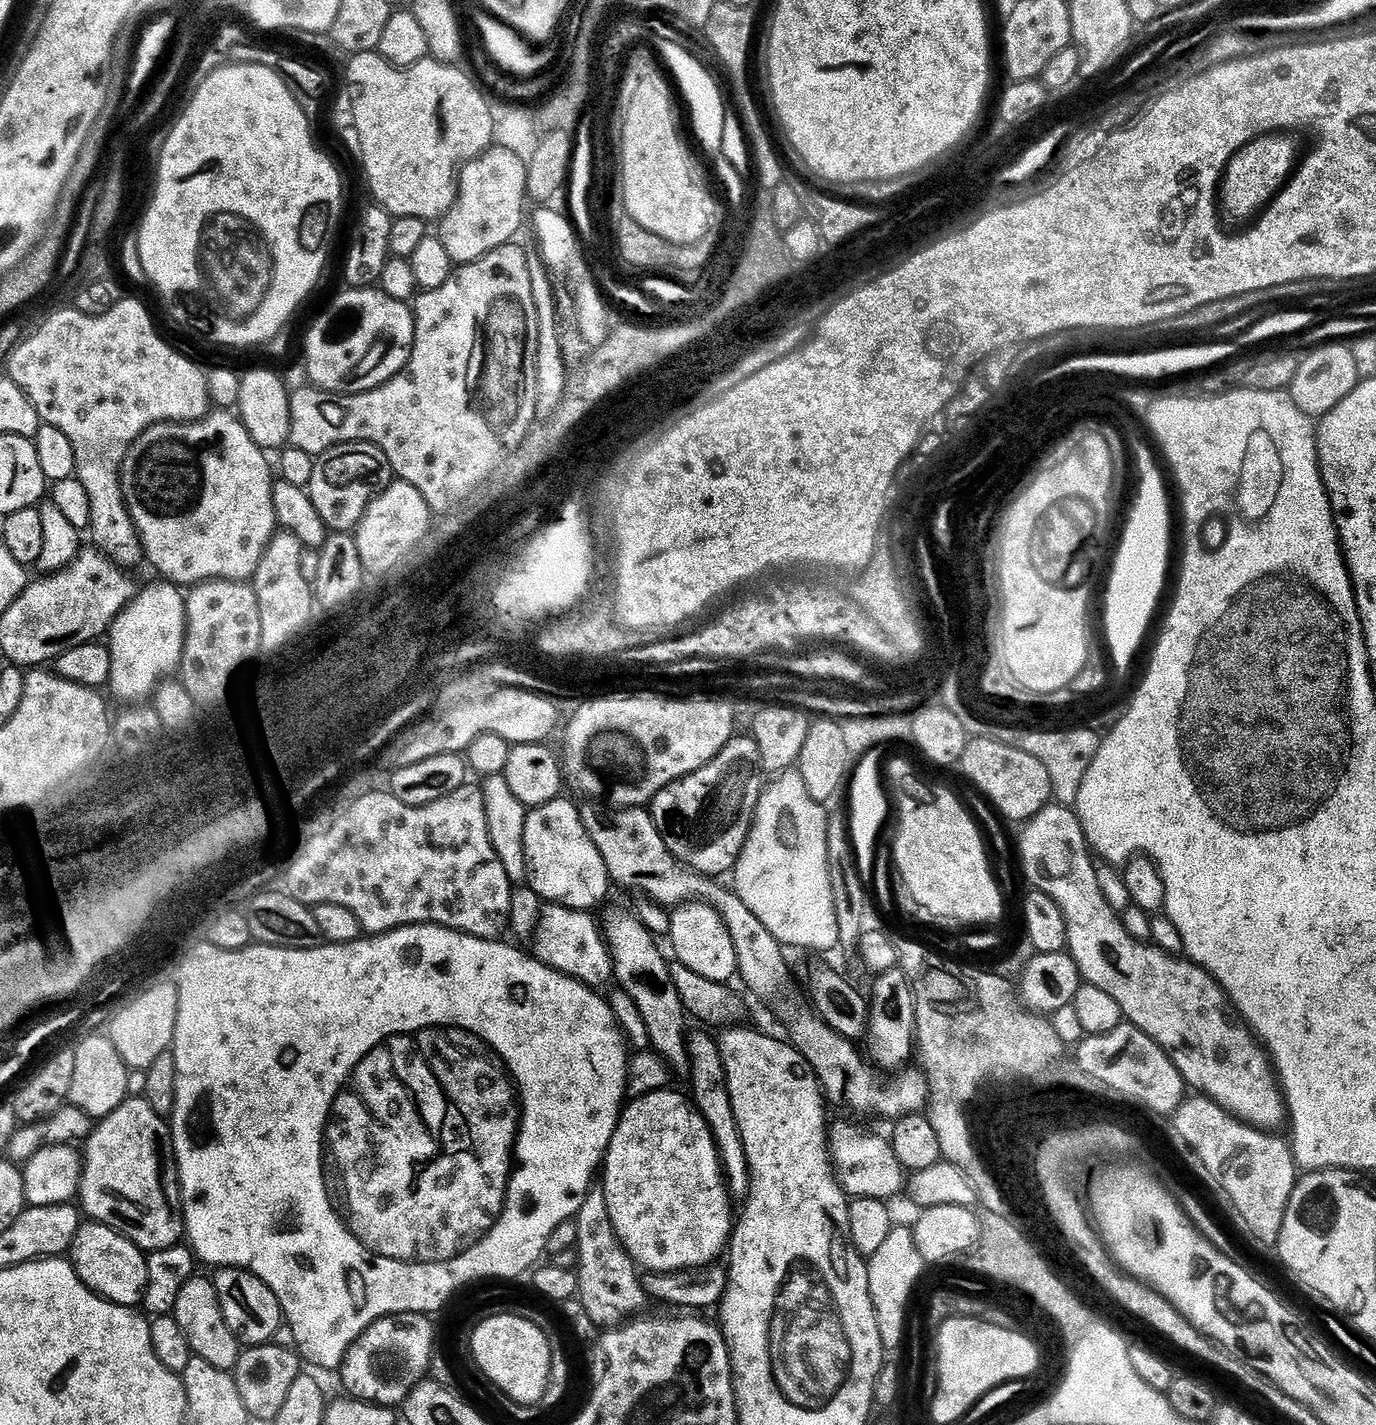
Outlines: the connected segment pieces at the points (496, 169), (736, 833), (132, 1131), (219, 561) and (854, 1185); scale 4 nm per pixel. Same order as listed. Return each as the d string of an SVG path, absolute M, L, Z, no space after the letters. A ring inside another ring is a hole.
M493 146L483 155L469 160L458 172L458 195L452 209L439 221L438 235L442 246L446 246L446 254L450 254L453 265L469 264L503 244L511 244L517 239L520 227L525 227L526 212L524 204L528 194L528 165L508 149Z
M736 734L726 742L726 746L722 746L713 760L706 762L706 766L694 770L694 774L683 776L681 780L675 780L652 799L650 811L654 826L658 826L658 834L662 834L666 846L680 863L709 878L720 878L723 872L731 873L735 869L744 843L748 841L752 821L756 819L756 807L762 791L760 776L762 769L758 742L751 734Z
M145 1098L125 1100L118 1110L93 1127L82 1148L78 1204L89 1221L114 1229L148 1254L177 1247L185 1239L180 1173L176 1170L176 1157L172 1151L172 1129L169 1121L156 1113Z
M212 410L198 420L165 420L163 424L155 424L145 430L130 446L126 458L120 467L120 489L124 495L124 504L128 507L130 518L134 522L136 532L140 536L143 555L158 571L165 581L177 586L195 586L205 580L239 580L248 582L256 575L256 567L260 564L262 554L268 548L268 543L277 535L278 525L274 514L274 498L272 486L274 483L274 468L268 465L265 449L259 448L250 438L240 422L239 415L228 410Z
M833 1119L826 1132L828 1151L830 1153L830 1163L834 1169L834 1175L841 1188L849 1197L874 1198L875 1200L891 1201L891 1196L896 1196L904 1188L904 1176L906 1169L900 1164L891 1143L880 1136L871 1136L868 1132L863 1132L860 1128L855 1128L852 1124L847 1124L844 1120Z

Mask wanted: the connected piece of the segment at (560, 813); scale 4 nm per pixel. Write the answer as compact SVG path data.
M557 798L541 808L531 809L526 818L524 845L530 886L549 904L592 910L595 904L603 902L610 889L606 862L602 862L602 854L598 854L598 846L594 846L586 830L581 809L564 799Z

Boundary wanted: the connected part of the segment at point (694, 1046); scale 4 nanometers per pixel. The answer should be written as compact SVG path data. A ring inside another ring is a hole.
M693 1035L688 1041L688 1056L692 1059L690 1081L692 1080L693 1093L691 1092L691 1095L694 1099L694 1107L708 1124L712 1137L716 1140L716 1151L720 1153L722 1168L726 1173L726 1183L731 1195L747 1197L750 1192L748 1159L742 1146L738 1122L734 1118L734 1106L730 1106L730 1090L720 1045L713 1037L711 1040L708 1036Z

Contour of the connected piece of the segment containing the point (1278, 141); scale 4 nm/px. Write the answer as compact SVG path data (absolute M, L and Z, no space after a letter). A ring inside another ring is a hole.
M1284 134L1258 136L1233 156L1222 181L1222 208L1225 213L1228 211L1236 220L1251 221L1276 199L1280 189L1287 185L1297 163L1296 148L1288 138Z

